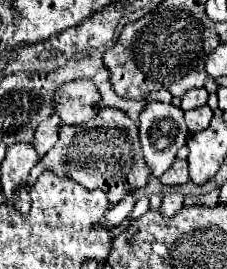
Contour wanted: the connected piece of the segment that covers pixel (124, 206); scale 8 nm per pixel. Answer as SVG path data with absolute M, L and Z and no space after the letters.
M126 193L124 199L114 209L110 209L110 213L106 213L106 217L108 217L106 225L122 223L128 217L128 213L134 209L134 205L136 205L136 195L134 193Z

